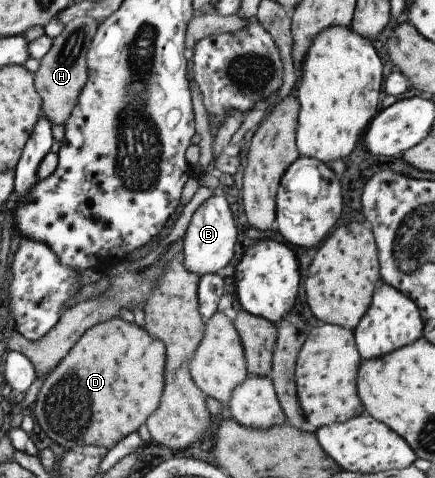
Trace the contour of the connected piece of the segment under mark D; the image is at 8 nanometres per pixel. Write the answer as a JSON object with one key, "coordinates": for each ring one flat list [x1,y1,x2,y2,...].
{"coordinates":[[110,318,88,328,58,365,46,376,29,411,35,426,64,451,72,446,102,446,110,450,122,438,136,432,146,416,156,410,160,392,164,388,165,347,160,340,148,336,140,326]]}

